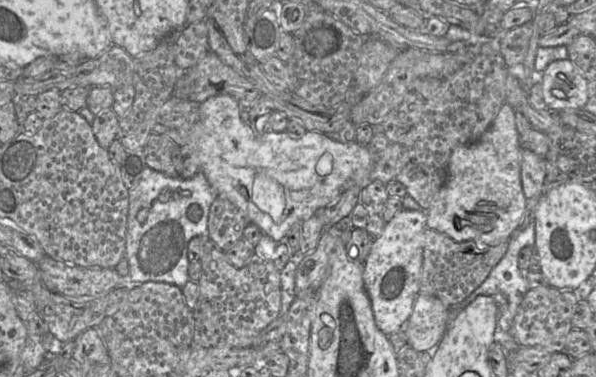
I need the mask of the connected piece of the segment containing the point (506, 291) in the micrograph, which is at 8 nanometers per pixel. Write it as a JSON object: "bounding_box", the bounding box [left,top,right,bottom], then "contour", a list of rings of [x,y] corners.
{"bounding_box":[450,223,535,353],"contour":[[[535,223],[529,225],[522,230],[515,238],[509,239],[507,251],[499,263],[491,270],[485,281],[475,289],[464,301],[450,308],[450,312],[459,312],[469,305],[477,296],[492,296],[497,305],[497,327],[494,333],[494,341],[500,343],[507,353],[511,353],[518,347],[511,335],[511,326],[519,304],[529,291],[529,285],[518,266],[518,253],[526,246],[534,246],[535,244]]]}

